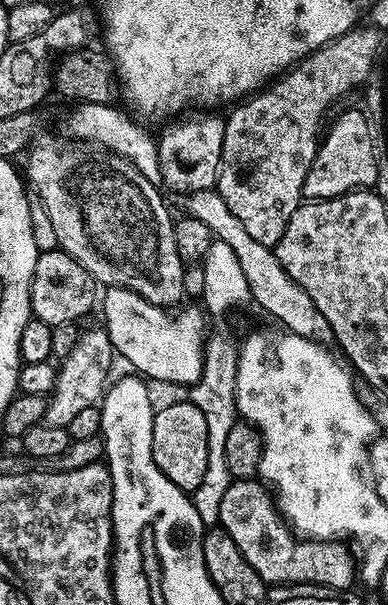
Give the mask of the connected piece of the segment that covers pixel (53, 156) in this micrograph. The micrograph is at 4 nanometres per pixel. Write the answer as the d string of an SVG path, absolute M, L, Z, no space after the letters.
M74 140L62 141L40 141L32 145L26 155L27 174L25 170L25 178L34 197L37 202L39 197L39 202L43 205L40 206L42 213L49 216L53 232L57 232L59 249L73 256L73 260L77 260L81 268L95 277L100 287L124 286L158 306L178 307L182 303L179 301L184 301L185 298L185 264L177 252L175 222L159 195L160 187L145 180L145 176L141 176L141 172L137 172L137 168L133 168L129 160L117 156L112 150L102 150L99 146L80 144Z

